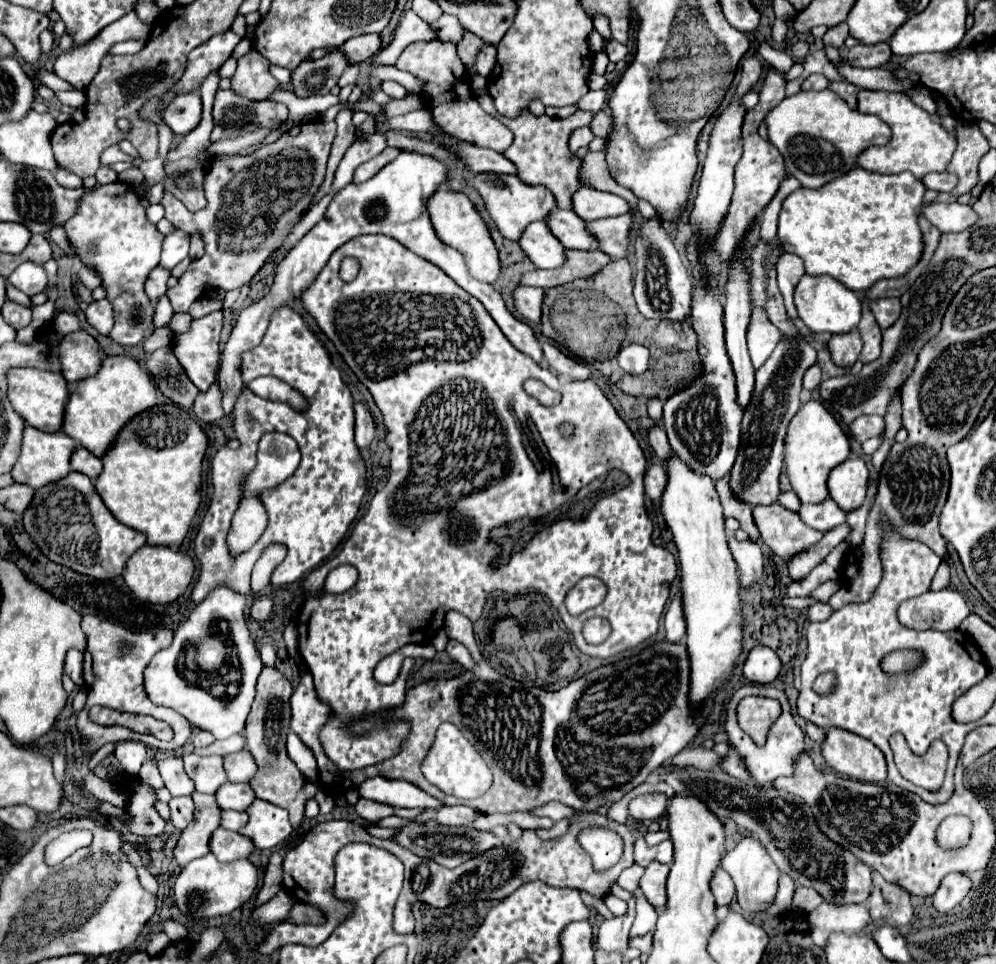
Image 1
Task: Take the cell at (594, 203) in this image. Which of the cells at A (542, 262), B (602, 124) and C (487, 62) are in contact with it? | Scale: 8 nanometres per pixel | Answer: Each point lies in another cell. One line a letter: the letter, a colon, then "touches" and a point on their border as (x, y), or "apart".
A: apart
B: apart
C: apart

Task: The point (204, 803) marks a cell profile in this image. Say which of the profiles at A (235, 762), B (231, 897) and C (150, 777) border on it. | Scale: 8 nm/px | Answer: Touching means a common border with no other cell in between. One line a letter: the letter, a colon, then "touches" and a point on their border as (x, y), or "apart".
A: apart
B: touches (196, 858)
C: apart

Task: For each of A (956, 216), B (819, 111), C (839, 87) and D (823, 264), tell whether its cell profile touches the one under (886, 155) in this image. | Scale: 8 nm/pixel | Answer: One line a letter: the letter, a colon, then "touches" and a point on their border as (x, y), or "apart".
A: apart
B: touches (883, 122)
C: touches (856, 98)
D: touches (889, 174)

